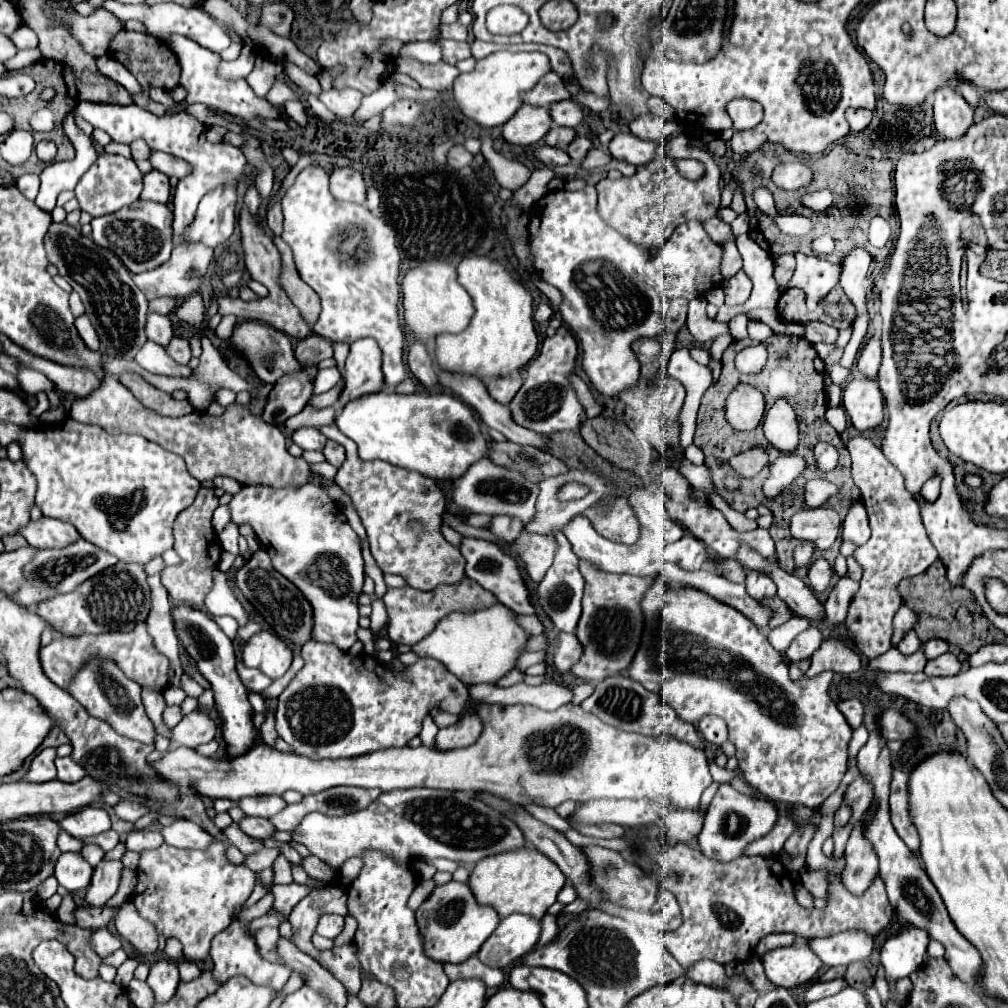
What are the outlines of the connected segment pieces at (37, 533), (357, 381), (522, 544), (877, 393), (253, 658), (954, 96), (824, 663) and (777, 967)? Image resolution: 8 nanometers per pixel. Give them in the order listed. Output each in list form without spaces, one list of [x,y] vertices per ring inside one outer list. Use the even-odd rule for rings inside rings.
[[[41,516],[39,520],[31,520],[21,528],[21,534],[35,548],[63,548],[81,538],[73,524],[45,516]]]
[[[359,338],[351,344],[351,352],[345,364],[345,380],[339,404],[347,404],[365,394],[379,392],[383,388],[381,352],[373,338]]]
[[[523,528],[519,538],[509,546],[509,552],[515,558],[523,560],[529,580],[537,584],[545,576],[545,572],[549,570],[549,566],[555,558],[557,546],[553,546],[551,534],[547,534],[547,536],[533,534],[533,532],[527,532]]]
[[[859,372],[851,374],[843,390],[843,406],[857,430],[865,432],[877,428],[883,422],[883,394],[879,382]]]
[[[263,630],[245,644],[241,658],[247,668],[257,668],[271,680],[277,680],[289,670],[293,652],[281,638]]]
[[[941,86],[941,90],[935,92],[933,120],[939,134],[946,139],[957,139],[973,124],[974,109],[953,86]]]
[[[829,638],[829,642],[825,642],[815,658],[811,660],[809,670],[805,672],[805,676],[817,676],[821,672],[832,670],[836,673],[850,674],[861,668],[861,658],[857,652],[853,652],[853,648],[837,638]]]
[[[791,944],[785,948],[769,950],[761,958],[761,962],[765,976],[781,988],[805,984],[823,966],[823,962],[805,944]]]

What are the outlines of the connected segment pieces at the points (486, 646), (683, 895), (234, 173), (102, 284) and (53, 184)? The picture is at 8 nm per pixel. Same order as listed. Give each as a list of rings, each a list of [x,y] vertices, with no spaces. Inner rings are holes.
[[[493,604],[491,608],[477,610],[473,614],[449,614],[443,622],[439,622],[433,634],[413,646],[413,652],[443,662],[465,686],[473,686],[483,682],[495,684],[501,676],[513,670],[525,642],[527,632],[515,622],[513,612],[503,604]]]
[[[851,758],[843,784],[822,806],[821,821],[807,849],[805,862],[809,870],[823,869],[833,874],[833,900],[829,900],[825,910],[805,910],[795,902],[793,892],[779,892],[779,872],[775,872],[775,868],[767,868],[765,856],[745,856],[731,864],[715,864],[699,850],[693,850],[683,842],[667,846],[661,838],[653,838],[649,834],[635,836],[633,862],[649,876],[659,880],[661,888],[669,890],[681,906],[683,924],[677,930],[665,934],[665,944],[683,968],[689,968],[701,958],[709,958],[719,964],[747,962],[745,958],[755,950],[757,942],[773,932],[791,932],[801,938],[819,938],[845,930],[865,930],[875,938],[891,924],[893,908],[887,900],[881,878],[875,878],[863,896],[853,896],[841,884],[841,870],[845,860],[831,860],[822,852],[824,841],[833,833],[833,818],[843,802],[843,792],[857,776],[859,770],[855,766],[855,758]]]
[[[79,102],[75,114],[85,118],[93,128],[105,130],[113,142],[131,144],[135,138],[143,138],[151,150],[167,152],[171,156],[183,158],[193,166],[193,172],[179,180],[173,199],[173,242],[177,244],[179,234],[185,226],[191,224],[198,204],[203,196],[217,186],[245,186],[251,182],[251,174],[247,172],[249,164],[241,148],[235,148],[225,142],[209,142],[205,138],[206,126],[198,122],[192,115],[183,110],[171,116],[157,118],[155,114],[139,108],[139,106],[111,106],[111,104],[87,104]]]
[[[61,222],[51,224],[45,236],[45,248],[49,262],[59,268],[59,274],[71,284],[71,288],[81,296],[85,314],[91,320],[101,346],[109,358],[133,360],[137,350],[147,340],[143,326],[147,314],[147,298],[137,290],[131,280],[129,270],[111,250],[97,246],[89,236],[83,236],[77,228]]]
[[[69,114],[63,121],[65,135],[71,140],[77,154],[71,162],[51,162],[39,174],[41,188],[35,198],[35,204],[41,210],[51,212],[55,208],[57,196],[69,186],[75,186],[79,178],[89,170],[89,166],[97,160],[97,152],[93,148],[91,138],[75,124],[75,118]]]

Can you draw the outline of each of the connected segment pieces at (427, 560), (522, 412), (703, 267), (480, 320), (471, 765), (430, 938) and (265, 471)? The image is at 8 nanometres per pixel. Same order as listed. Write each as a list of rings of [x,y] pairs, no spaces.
[[[335,424],[319,426],[321,434],[339,442],[347,450],[347,460],[335,476],[335,484],[351,498],[371,544],[371,554],[383,574],[411,574],[411,588],[433,590],[439,584],[459,584],[465,574],[465,560],[457,546],[449,544],[441,534],[441,514],[445,496],[437,482],[405,468],[391,466],[381,460],[361,460],[357,444],[347,438]]]
[[[559,328],[555,336],[545,338],[539,354],[525,368],[525,382],[513,402],[509,404],[511,416],[519,426],[525,426],[539,434],[553,434],[561,430],[575,430],[581,424],[581,404],[567,382],[567,376],[573,372],[577,356],[577,342],[569,330]]]
[[[685,222],[675,228],[671,238],[663,244],[661,252],[655,254],[653,264],[657,270],[657,290],[661,292],[663,298],[701,298],[705,296],[711,288],[721,286],[723,274],[721,274],[721,260],[723,260],[723,248],[715,244],[701,222]]]
[[[467,256],[457,266],[459,282],[475,304],[469,326],[459,334],[439,334],[435,338],[437,362],[443,370],[473,374],[479,380],[505,376],[525,366],[537,352],[539,338],[533,324],[533,296],[509,270],[489,256]]]
[[[479,704],[475,712],[483,720],[483,734],[479,740],[467,748],[439,750],[435,746],[419,748],[389,748],[377,750],[355,758],[343,760],[311,760],[297,754],[285,754],[271,746],[257,746],[243,756],[231,760],[215,760],[197,754],[191,748],[179,748],[167,752],[161,760],[153,762],[155,774],[183,790],[191,790],[207,798],[227,798],[241,800],[245,796],[263,796],[277,794],[281,796],[287,790],[297,790],[301,794],[317,794],[333,786],[359,786],[359,788],[379,788],[381,792],[403,790],[403,788],[443,788],[443,790],[465,790],[465,792],[489,792],[501,796],[513,804],[539,804],[547,808],[557,808],[565,800],[577,804],[599,800],[599,798],[669,798],[675,808],[695,808],[703,790],[713,782],[705,752],[675,740],[671,736],[643,736],[635,732],[617,730],[603,724],[593,714],[581,710],[579,706],[565,704],[553,712],[535,708],[535,706],[501,706],[501,704]]]
[[[451,880],[433,890],[427,902],[419,908],[417,922],[425,938],[425,952],[429,954],[429,958],[443,964],[443,962],[465,962],[469,956],[477,954],[479,948],[485,944],[485,940],[497,930],[501,918],[495,908],[477,904],[477,898],[473,896],[467,884]]]
[[[103,376],[97,390],[85,398],[77,398],[71,404],[71,418],[77,422],[101,426],[109,434],[137,434],[143,436],[165,450],[179,454],[187,470],[199,480],[213,480],[215,476],[229,476],[245,486],[303,486],[309,476],[309,464],[305,458],[293,458],[287,452],[287,438],[277,424],[261,420],[259,414],[241,408],[239,404],[227,406],[221,418],[211,418],[207,414],[189,414],[183,418],[165,418],[155,410],[143,406],[127,386],[123,386],[113,376]]]

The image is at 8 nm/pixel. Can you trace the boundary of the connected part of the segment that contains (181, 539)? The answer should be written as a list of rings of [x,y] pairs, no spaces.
[[[201,488],[195,502],[175,518],[173,550],[181,558],[181,564],[165,566],[165,570],[161,572],[161,582],[167,588],[169,600],[175,606],[187,604],[197,610],[205,608],[205,596],[213,588],[213,570],[217,568],[217,562],[221,560],[221,542],[211,526],[211,516],[217,506],[219,506],[219,498],[213,494],[213,490]]]

